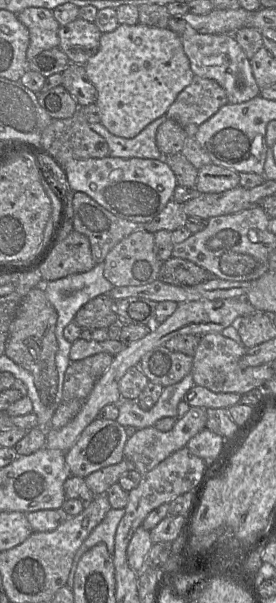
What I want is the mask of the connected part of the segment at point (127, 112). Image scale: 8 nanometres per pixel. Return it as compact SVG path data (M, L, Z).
M140 24L119 25L114 31L101 34L98 51L84 68L97 91L95 104L100 112L100 123L112 135L122 138L137 136L151 122L164 116L178 94L195 76L176 33L168 28L149 28Z

